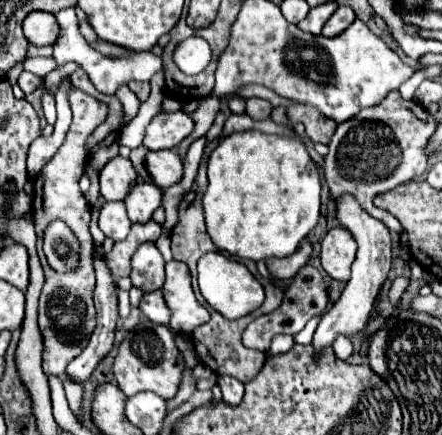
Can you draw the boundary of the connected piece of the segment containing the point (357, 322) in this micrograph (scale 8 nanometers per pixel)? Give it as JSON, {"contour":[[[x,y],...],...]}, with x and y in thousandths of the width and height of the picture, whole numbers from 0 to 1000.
{"contour":[[[783,444],[760,462],[760,503],[778,526],[787,526],[801,540],[801,549],[810,559],[810,586],[805,586],[805,600],[796,605],[796,637],[783,651],[769,687],[756,697],[756,706],[738,724],[729,724],[729,733],[719,743],[719,756],[715,756],[710,779],[706,779],[706,793],[710,793],[715,807],[724,807],[738,793],[751,793],[751,784],[760,779],[765,766],[796,770],[796,766],[805,766],[824,752],[833,724],[842,720],[851,683],[855,683],[869,646],[878,641],[878,623],[882,623],[882,609],[887,609],[882,531],[873,526],[873,517],[864,508],[837,499],[810,471],[805,453],[792,453]]]}

